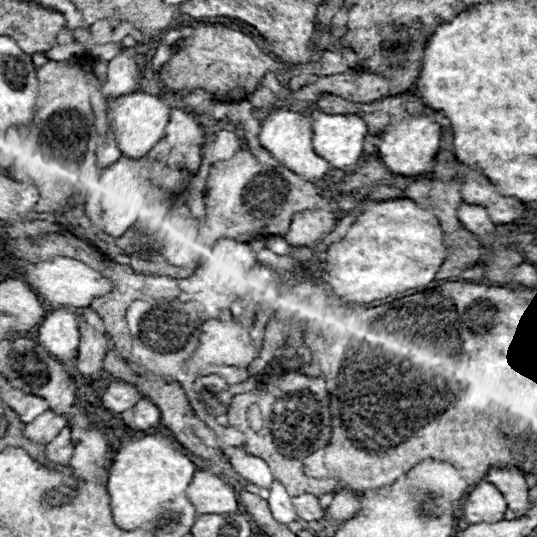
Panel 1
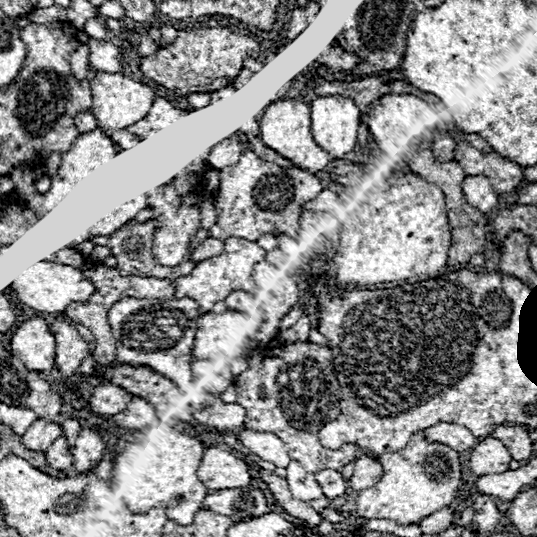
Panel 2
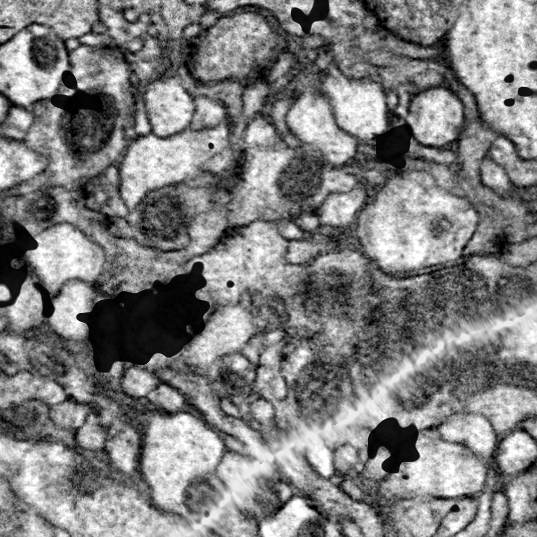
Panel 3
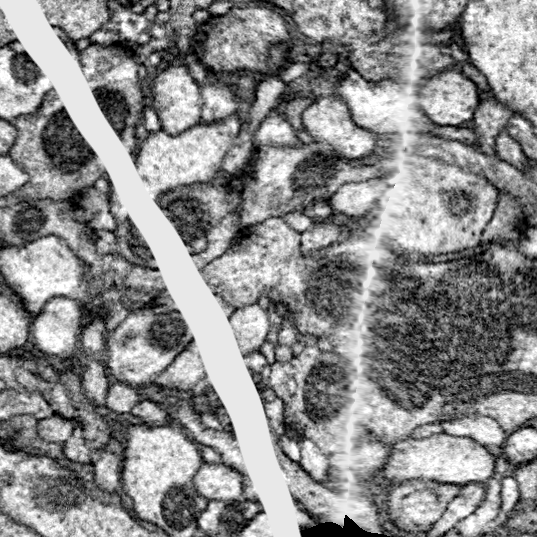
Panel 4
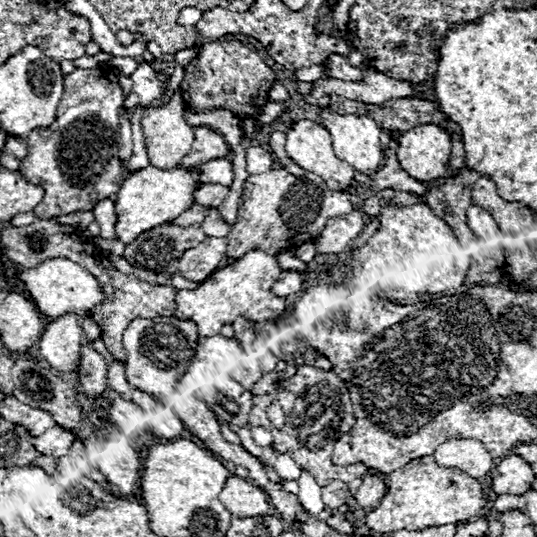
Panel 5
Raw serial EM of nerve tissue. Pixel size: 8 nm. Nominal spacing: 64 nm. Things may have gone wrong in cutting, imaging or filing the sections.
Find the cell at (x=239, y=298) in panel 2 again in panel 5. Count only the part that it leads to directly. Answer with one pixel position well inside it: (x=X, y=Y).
(x=243, y=333)

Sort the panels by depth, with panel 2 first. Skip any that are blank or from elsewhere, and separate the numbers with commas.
2, 1, 5, 3, 4

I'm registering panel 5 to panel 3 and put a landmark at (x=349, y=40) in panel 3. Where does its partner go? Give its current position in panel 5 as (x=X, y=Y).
(x=337, y=77)

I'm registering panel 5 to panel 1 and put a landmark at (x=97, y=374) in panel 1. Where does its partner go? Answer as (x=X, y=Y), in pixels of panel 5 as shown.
(x=101, y=389)

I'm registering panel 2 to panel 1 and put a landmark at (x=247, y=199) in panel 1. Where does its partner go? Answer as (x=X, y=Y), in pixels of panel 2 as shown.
(x=257, y=201)

